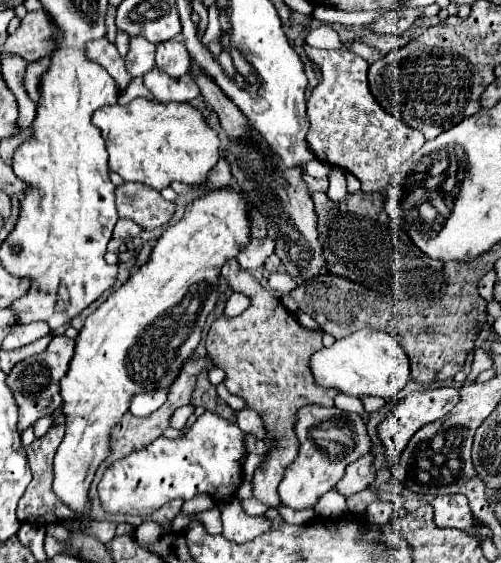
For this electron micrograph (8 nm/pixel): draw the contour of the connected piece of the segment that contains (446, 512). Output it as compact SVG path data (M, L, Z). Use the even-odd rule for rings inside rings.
M442 495L432 501L434 507L434 523L438 527L458 527L476 537L472 525L472 513L468 507L468 499L464 495Z

